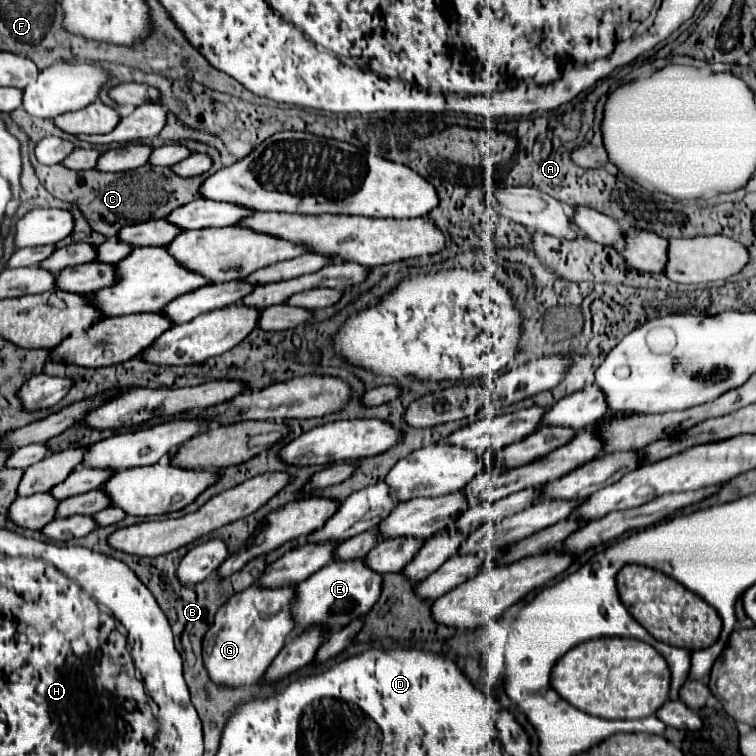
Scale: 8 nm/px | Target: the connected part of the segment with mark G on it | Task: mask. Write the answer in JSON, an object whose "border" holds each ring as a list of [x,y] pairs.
{"border":[[[249,586],[247,590],[231,596],[219,608],[215,622],[203,638],[203,662],[209,678],[213,678],[219,686],[229,688],[255,684],[265,674],[293,630],[293,620],[289,616],[291,600],[293,586],[277,590]]]}

